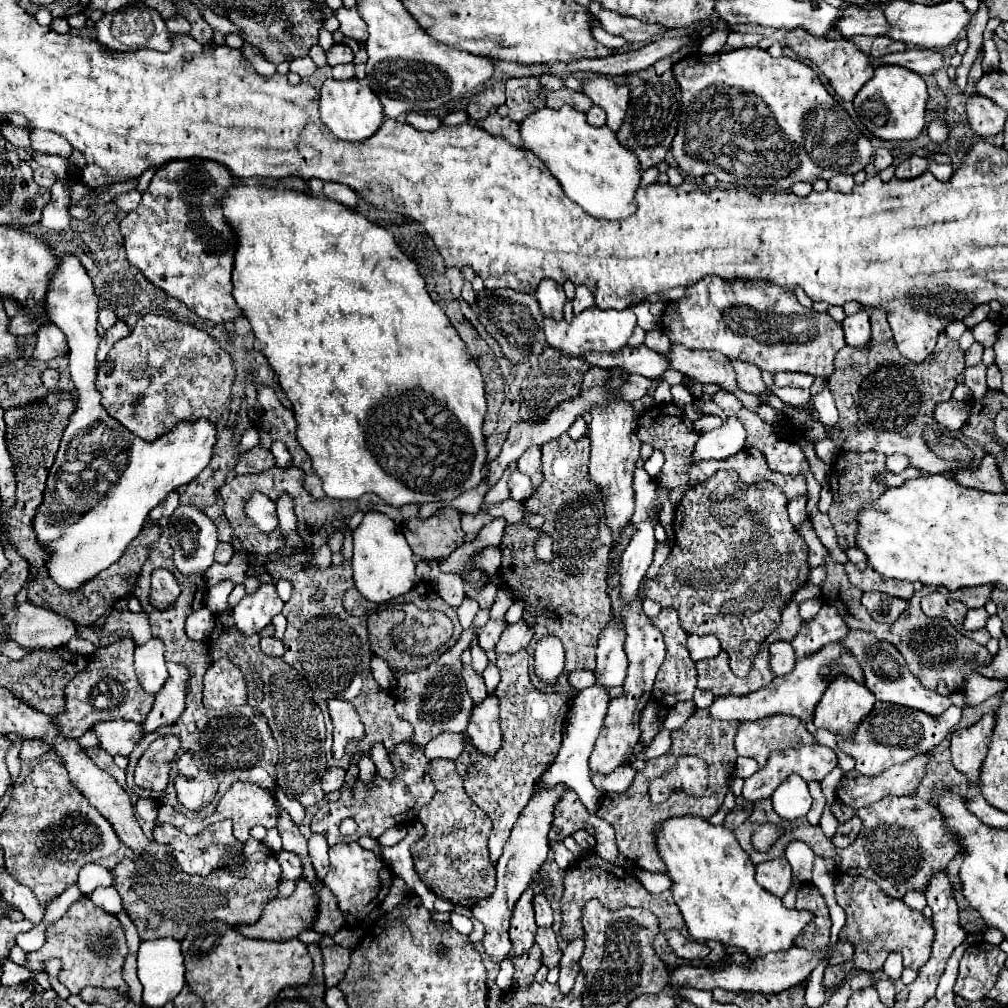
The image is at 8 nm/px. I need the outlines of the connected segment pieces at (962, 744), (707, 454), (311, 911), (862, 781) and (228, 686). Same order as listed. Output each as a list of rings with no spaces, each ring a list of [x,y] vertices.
[[[989,711],[975,725],[967,729],[957,729],[951,735],[949,749],[951,749],[953,765],[961,773],[965,773],[973,783],[977,783],[981,763],[989,751],[993,727],[995,727],[995,711]]]
[[[727,417],[719,429],[703,433],[691,453],[691,465],[709,459],[727,459],[745,447],[747,433],[739,419]]]
[[[305,877],[297,879],[297,887],[291,897],[281,897],[273,899],[267,903],[263,917],[255,925],[243,925],[239,931],[251,939],[269,939],[269,941],[287,941],[299,937],[299,933],[307,931],[313,927],[313,921],[317,917],[317,907],[319,907],[319,897],[315,889],[309,885]]]
[[[917,755],[917,757],[909,759],[907,763],[893,765],[891,769],[883,771],[877,777],[865,777],[853,769],[841,777],[841,781],[837,785],[837,797],[845,805],[859,809],[859,807],[869,807],[869,805],[873,805],[873,803],[877,803],[889,795],[911,795],[917,789],[917,785],[921,783],[921,777],[925,775],[925,757],[929,757],[929,755]]]
[[[225,657],[215,661],[203,679],[203,705],[207,709],[225,709],[227,705],[245,705],[247,687],[241,671]]]

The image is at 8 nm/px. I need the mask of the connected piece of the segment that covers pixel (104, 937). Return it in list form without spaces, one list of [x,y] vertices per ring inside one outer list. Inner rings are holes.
[[[89,897],[79,899],[69,907],[69,911],[55,923],[47,927],[45,933],[45,945],[39,951],[27,953],[27,969],[37,973],[37,965],[45,963],[47,959],[61,959],[63,967],[59,971],[59,981],[73,993],[77,995],[83,987],[107,987],[115,989],[121,995],[129,995],[129,985],[123,981],[123,963],[129,953],[127,949],[127,939],[121,921],[117,915],[107,913],[93,905]]]

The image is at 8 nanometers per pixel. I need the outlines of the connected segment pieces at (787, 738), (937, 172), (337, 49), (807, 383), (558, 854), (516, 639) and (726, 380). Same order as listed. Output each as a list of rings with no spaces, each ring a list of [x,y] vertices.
[[[767,717],[765,721],[743,721],[735,737],[735,749],[741,757],[751,757],[765,767],[773,751],[795,749],[817,743],[797,717]]]
[[[929,161],[929,171],[937,177],[937,179],[941,179],[941,181],[947,181],[947,179],[951,179],[951,175],[953,175],[953,165],[951,163],[937,163],[937,161]]]
[[[333,45],[327,51],[327,65],[335,67],[339,63],[351,63],[353,61],[353,51],[349,45]]]
[[[775,373],[775,387],[799,387],[809,389],[815,381],[813,375],[807,373]]]
[[[549,841],[549,847],[553,849],[553,853],[555,853],[555,861],[557,861],[557,865],[559,865],[563,871],[569,869],[569,865],[573,865],[575,857],[573,857],[573,853],[563,845],[563,841],[559,841],[559,843]]]
[[[519,621],[515,625],[507,625],[505,631],[501,633],[501,639],[499,639],[497,647],[495,647],[495,653],[497,655],[517,653],[521,649],[527,649],[531,639],[533,639],[533,629],[529,629],[525,625],[525,621]]]
[[[673,345],[667,359],[675,371],[679,371],[703,385],[719,385],[725,391],[733,393],[737,399],[745,401],[745,405],[747,405],[747,401],[755,399],[753,395],[739,389],[735,371],[731,367],[731,359],[727,359],[721,353],[689,351],[689,349],[681,349],[681,345]]]

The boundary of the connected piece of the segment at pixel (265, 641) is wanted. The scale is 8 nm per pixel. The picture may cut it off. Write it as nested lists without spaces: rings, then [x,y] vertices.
[[[263,637],[261,639],[261,651],[269,657],[283,657],[283,643],[275,637]]]

